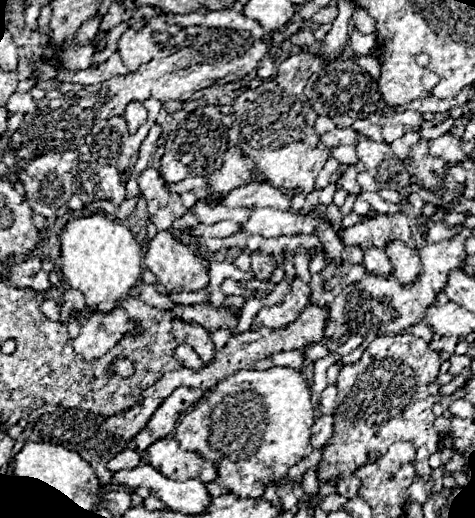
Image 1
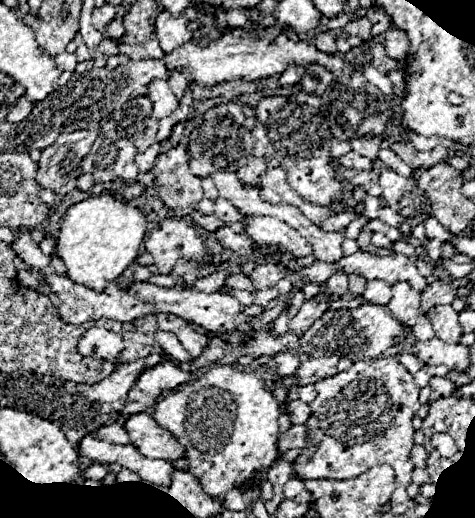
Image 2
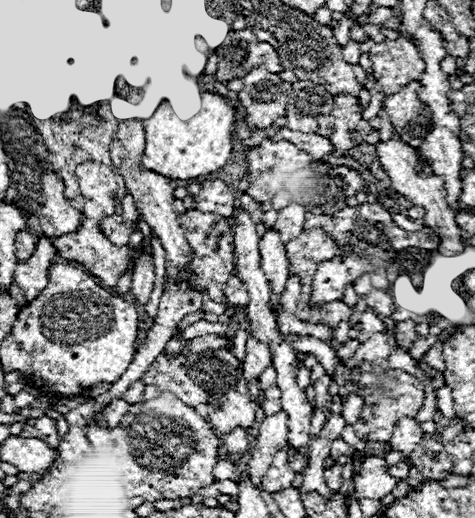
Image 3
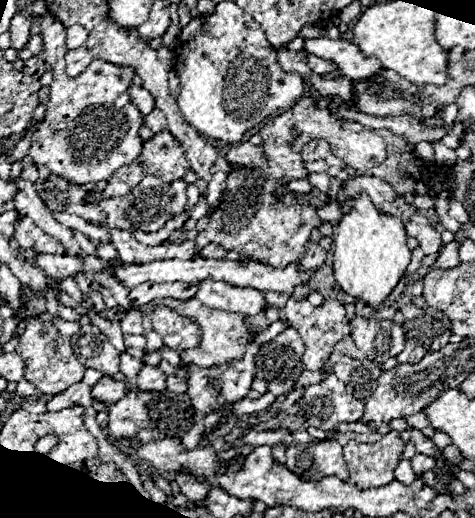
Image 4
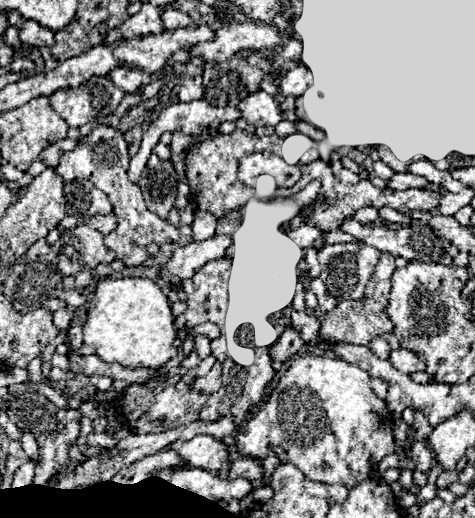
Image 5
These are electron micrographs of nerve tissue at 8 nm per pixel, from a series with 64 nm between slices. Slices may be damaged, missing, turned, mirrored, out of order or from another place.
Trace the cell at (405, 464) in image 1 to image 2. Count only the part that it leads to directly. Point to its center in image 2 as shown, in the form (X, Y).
(349, 507)

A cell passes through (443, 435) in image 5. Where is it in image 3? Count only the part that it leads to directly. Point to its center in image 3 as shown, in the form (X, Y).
(32, 455)

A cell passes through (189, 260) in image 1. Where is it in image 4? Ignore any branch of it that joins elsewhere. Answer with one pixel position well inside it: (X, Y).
(313, 257)

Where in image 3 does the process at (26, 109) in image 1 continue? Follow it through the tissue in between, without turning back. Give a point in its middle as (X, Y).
(334, 3)

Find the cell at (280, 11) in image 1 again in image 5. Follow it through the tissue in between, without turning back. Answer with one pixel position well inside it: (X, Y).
(149, 20)

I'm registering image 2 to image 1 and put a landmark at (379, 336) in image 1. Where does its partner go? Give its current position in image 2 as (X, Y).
(359, 357)

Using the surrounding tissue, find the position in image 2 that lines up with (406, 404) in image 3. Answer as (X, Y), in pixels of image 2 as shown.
(456, 182)

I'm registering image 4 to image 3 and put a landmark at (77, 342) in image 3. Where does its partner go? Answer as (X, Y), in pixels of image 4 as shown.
(223, 83)

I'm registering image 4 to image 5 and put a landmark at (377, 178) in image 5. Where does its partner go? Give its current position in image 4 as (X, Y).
(74, 277)

